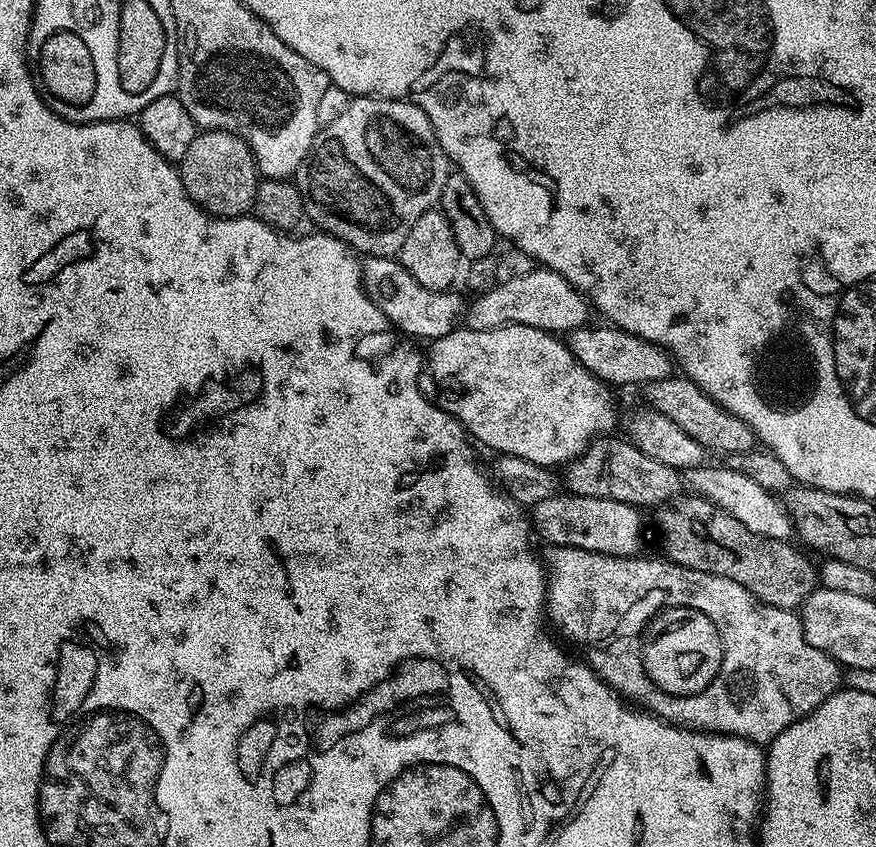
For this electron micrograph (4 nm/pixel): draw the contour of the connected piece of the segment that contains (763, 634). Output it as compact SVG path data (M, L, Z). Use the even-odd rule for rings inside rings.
M555 546L547 550L546 616L550 624L552 620L551 627L556 627L573 644L580 651L579 659L593 668L625 701L645 712L651 712L675 728L688 728L692 732L717 732L720 736L737 736L746 738L752 744L767 746L774 738L778 738L778 734L782 734L782 730L822 706L822 702L826 702L826 698L830 698L841 683L842 676L836 661L822 654L822 650L814 650L814 646L806 642L800 617L795 611L770 606L754 598L750 590L738 586L738 582L730 582L730 578L718 578L718 574L690 570L667 558L644 560ZM678 607L693 608L708 615L721 636L724 655L721 668L710 684L693 696L671 696L659 689L643 668L641 641L646 625L665 609Z

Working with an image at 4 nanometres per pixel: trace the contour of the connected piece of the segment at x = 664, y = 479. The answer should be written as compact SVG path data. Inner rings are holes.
M616 438L593 441L587 451L563 469L562 484L568 487L565 489L571 495L610 498L614 502L626 502L641 510L655 510L681 495L682 476L677 469L662 462L654 462L654 458L642 454L642 450L638 450L627 439L612 439Z

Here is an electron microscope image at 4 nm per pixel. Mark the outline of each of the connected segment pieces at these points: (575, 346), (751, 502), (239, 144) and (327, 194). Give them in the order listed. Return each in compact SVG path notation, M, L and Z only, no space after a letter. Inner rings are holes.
M585 326L575 328L573 332L567 333L566 343L568 349L605 384L617 386L616 384L637 384L643 386L650 382L666 380L674 372L674 361L672 355L659 344L650 342L646 338L638 338L621 328L603 326L604 328L592 328Z
M701 466L699 468L689 468L686 472L686 488L689 493L695 494L716 504L730 518L738 518L750 530L759 536L765 536L771 540L791 541L794 536L794 525L791 516L788 515L787 507L780 504L773 493L763 489L754 482L753 478L746 474L739 473L738 470L732 470L727 466L721 468L708 468Z
M197 131L194 142L186 149L184 157L178 161L178 171L182 178L182 186L186 194L199 208L211 216L218 216L225 220L235 216L247 216L256 207L256 187L260 185L261 177L256 171L256 160L248 145L229 132Z
M357 96L330 126L320 128L308 156L296 171L294 183L302 194L304 215L327 236L338 238L353 252L364 256L395 257L410 226L440 203L442 186L450 174L448 155L436 137L426 110L408 100L387 100L381 96Z

